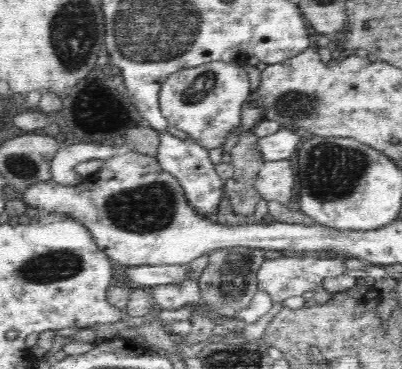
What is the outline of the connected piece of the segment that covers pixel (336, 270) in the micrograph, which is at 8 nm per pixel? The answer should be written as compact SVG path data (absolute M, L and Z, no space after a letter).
M290 254L282 256L279 259L268 259L260 267L256 276L257 290L262 290L270 294L272 302L282 303L288 297L294 297L314 291L315 288L322 287L322 282L326 277L338 277L347 271L345 257L326 258L318 257L316 254L302 254L294 257Z

